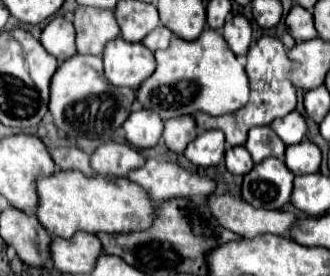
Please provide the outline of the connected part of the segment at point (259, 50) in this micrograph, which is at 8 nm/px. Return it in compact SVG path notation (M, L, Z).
M261 37L257 43L251 45L249 53L247 53L247 77L251 83L251 99L245 107L241 107L239 111L235 111L233 115L227 117L209 117L207 113L197 113L195 121L197 127L201 131L205 129L221 129L225 133L227 145L243 145L247 139L247 131L255 125L269 125L273 119L277 117L285 117L287 113L291 113L295 109L297 103L297 89L295 85L289 81L287 73L293 67L293 61L287 57L287 51L283 47L283 43L277 37Z

